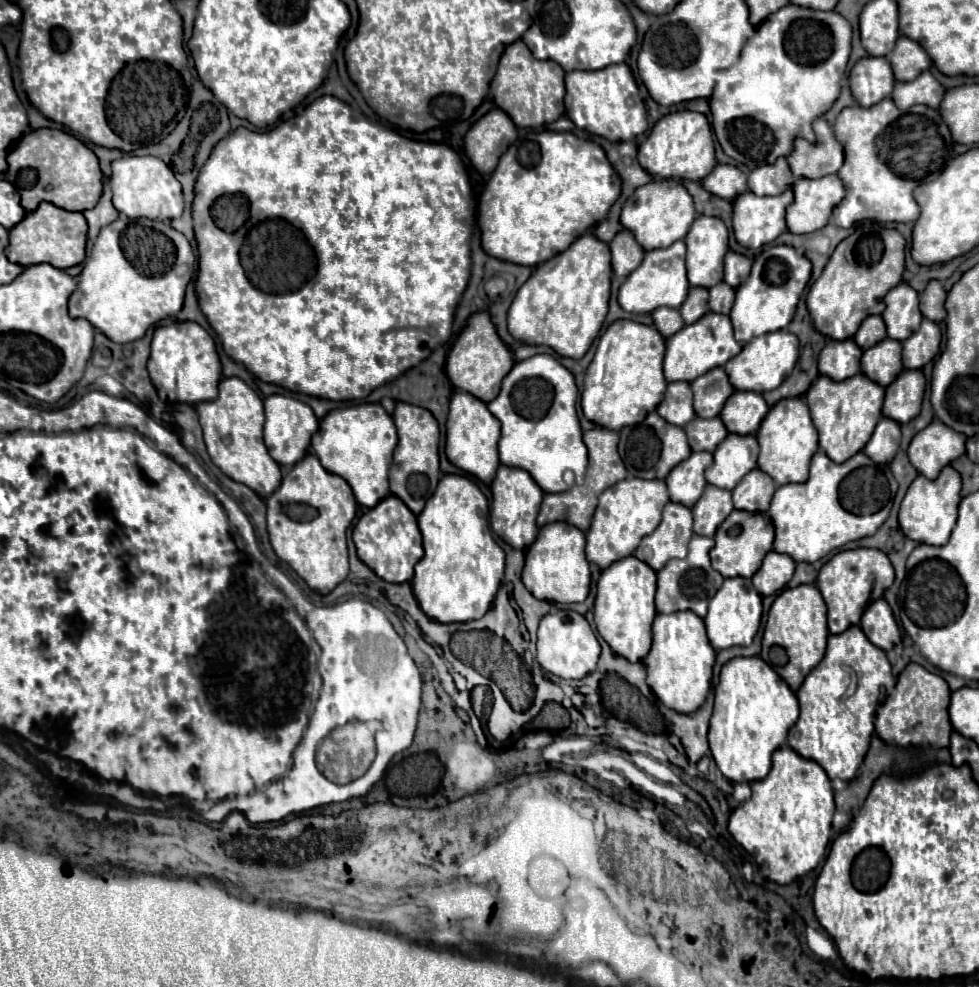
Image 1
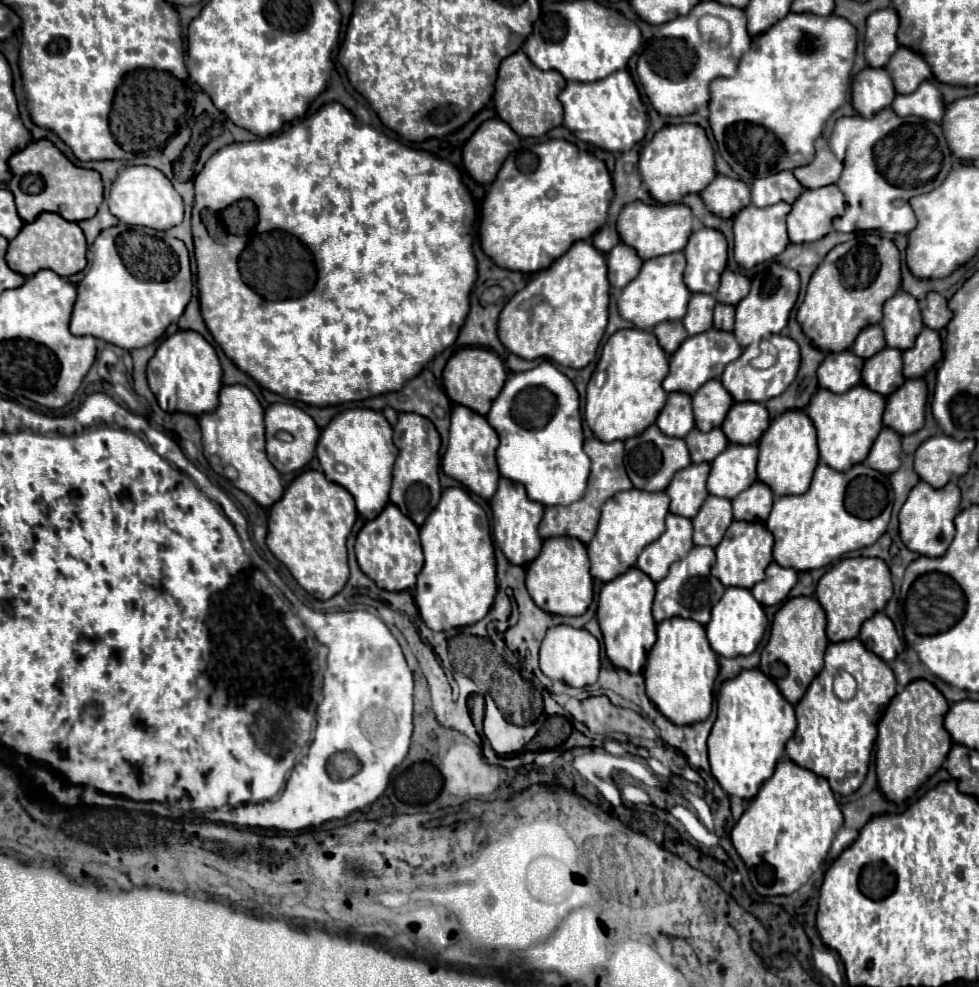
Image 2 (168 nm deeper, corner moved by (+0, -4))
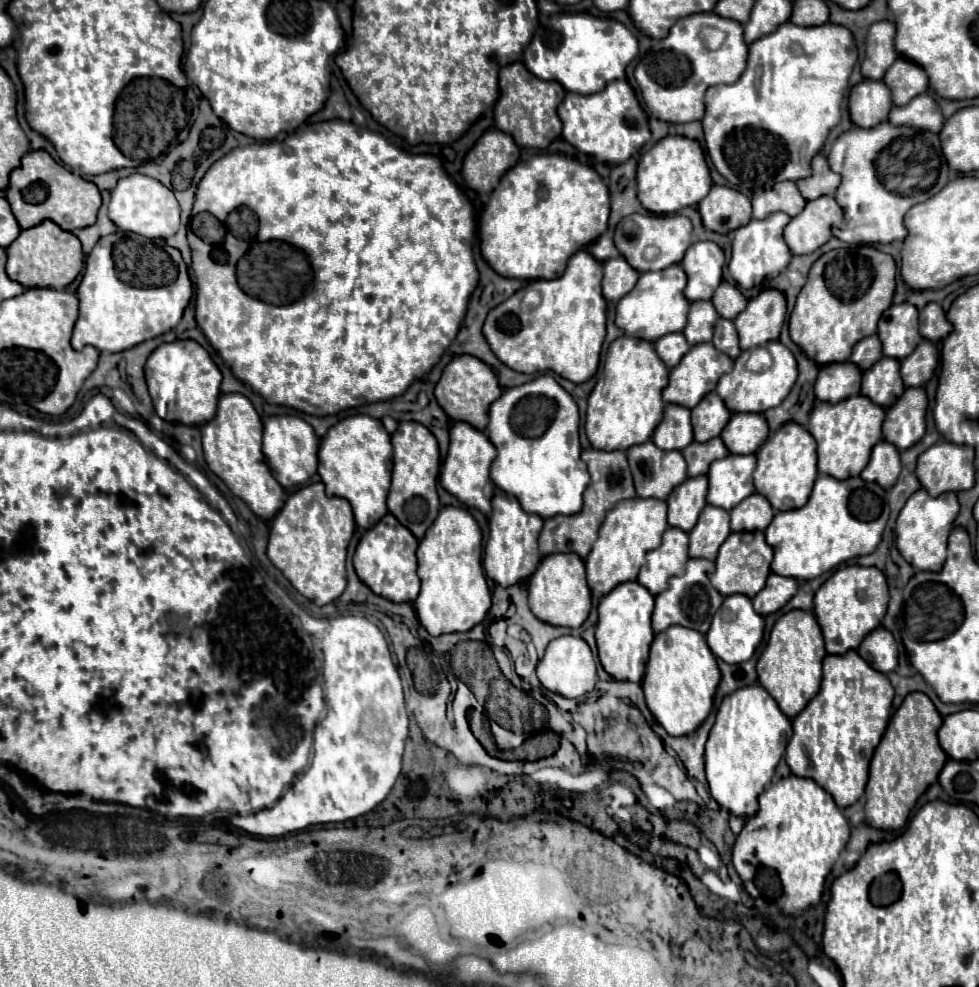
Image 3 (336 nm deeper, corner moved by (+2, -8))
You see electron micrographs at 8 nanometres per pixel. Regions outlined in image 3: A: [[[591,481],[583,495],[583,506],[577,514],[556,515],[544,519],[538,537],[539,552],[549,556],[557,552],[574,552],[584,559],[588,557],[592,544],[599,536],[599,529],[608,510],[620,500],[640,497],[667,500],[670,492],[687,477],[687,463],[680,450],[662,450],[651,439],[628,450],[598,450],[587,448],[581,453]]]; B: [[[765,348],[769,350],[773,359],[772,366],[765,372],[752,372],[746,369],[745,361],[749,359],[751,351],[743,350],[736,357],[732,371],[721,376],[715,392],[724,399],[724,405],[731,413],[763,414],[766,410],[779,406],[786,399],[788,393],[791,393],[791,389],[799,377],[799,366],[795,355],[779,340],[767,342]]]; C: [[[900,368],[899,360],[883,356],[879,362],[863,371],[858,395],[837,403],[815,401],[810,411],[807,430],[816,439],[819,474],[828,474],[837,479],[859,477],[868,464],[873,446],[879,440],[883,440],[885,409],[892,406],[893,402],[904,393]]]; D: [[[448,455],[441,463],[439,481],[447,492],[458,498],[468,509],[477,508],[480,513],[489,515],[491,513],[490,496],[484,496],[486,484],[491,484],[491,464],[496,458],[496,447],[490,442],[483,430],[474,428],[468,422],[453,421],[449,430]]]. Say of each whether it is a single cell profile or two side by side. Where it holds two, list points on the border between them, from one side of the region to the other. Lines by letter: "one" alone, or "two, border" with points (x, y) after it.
A: two, border (625, 451), (631, 474), (637, 496)
B: one
C: two, border (858, 393), (862, 393), (885, 408)
D: one

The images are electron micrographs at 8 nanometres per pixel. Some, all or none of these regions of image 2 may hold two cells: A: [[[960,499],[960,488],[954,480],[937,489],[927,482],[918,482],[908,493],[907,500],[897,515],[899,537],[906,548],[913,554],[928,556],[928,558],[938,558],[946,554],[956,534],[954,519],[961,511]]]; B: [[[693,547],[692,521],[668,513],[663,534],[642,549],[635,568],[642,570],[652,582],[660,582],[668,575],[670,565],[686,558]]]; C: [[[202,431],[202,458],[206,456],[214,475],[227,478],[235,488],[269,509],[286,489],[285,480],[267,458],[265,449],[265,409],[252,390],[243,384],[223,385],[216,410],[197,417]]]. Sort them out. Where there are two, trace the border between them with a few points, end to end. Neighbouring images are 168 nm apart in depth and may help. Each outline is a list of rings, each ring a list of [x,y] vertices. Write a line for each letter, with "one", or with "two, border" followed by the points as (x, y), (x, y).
A: one
B: one
C: one

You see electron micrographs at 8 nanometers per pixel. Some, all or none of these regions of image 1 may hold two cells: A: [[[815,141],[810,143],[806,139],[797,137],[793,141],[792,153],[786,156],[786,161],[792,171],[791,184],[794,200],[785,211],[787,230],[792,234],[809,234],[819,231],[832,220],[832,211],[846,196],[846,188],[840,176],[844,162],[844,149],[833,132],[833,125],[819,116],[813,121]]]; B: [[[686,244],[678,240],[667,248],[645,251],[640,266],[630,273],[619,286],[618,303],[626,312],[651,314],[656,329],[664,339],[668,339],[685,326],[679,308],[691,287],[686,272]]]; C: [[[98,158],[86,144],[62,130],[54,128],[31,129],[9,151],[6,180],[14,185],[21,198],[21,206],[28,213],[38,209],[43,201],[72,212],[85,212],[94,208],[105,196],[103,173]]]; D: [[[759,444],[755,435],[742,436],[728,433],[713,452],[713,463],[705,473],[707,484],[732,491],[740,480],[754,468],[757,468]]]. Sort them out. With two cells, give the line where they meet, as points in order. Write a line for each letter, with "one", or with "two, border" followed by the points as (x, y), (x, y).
A: two, border (839, 174), (827, 173), (815, 178), (798, 177), (793, 179)
B: two, border (678, 309), (661, 305), (656, 307), (651, 313)
C: one
D: one

